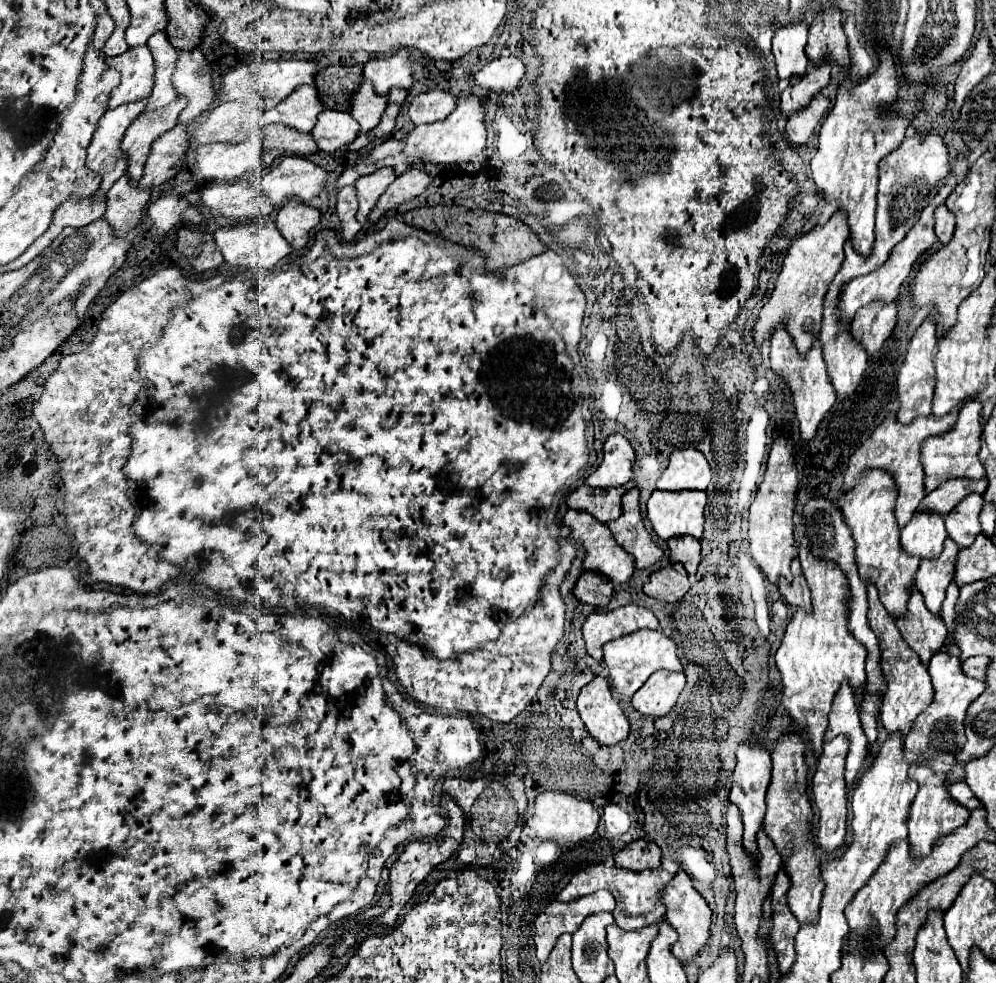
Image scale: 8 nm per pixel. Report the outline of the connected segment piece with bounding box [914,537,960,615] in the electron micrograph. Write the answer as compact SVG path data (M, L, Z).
M948 537L944 541L944 551L938 559L922 559L920 567L916 571L914 585L924 595L926 607L932 613L940 613L942 601L946 597L946 587L954 579L954 567L956 567L956 555L960 547Z

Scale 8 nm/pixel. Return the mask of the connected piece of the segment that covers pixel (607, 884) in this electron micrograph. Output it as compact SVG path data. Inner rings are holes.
M592 865L592 867L578 871L570 879L570 883L560 891L558 899L572 901L576 897L590 895L598 889L608 889L616 897L616 911L614 911L616 925L622 929L628 929L628 931L636 931L636 929L642 929L644 925L652 925L664 917L664 905L660 905L660 889L664 889L664 885L668 885L670 879L672 879L672 875L660 867L644 869L644 871L630 871L630 869L622 869L622 867Z

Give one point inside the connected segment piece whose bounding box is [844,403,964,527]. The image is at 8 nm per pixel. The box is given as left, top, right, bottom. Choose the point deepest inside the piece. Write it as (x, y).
(895, 447)

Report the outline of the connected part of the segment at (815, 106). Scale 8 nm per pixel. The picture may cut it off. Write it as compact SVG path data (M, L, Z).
M820 91L820 93L816 93L816 97L812 97L812 101L804 109L800 109L788 117L786 133L794 145L802 145L812 137L816 125L822 121L822 117L828 109L828 103L830 101Z

